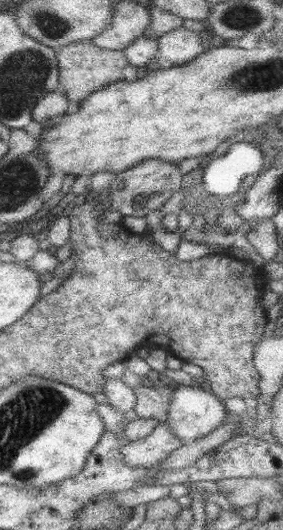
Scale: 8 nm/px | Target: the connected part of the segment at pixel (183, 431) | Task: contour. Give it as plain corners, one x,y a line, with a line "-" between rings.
180,385
172,392
168,418
165,421
170,425
170,432
188,442
202,438
218,428
223,422
230,419
224,401
210,392
207,387

